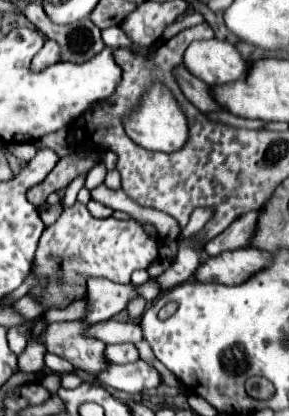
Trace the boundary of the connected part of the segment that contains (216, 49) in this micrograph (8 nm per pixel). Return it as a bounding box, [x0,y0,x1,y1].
[183,38,247,86]

